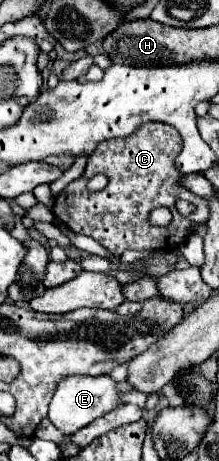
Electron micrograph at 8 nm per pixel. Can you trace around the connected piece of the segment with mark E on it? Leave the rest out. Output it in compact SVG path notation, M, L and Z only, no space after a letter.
M68 376L64 382L58 384L58 388L52 396L50 412L48 412L50 422L66 436L78 432L80 428L84 428L92 420L96 420L96 418L100 418L100 416L104 416L104 414L122 406L122 402L120 402L122 392L116 386L118 386L118 382L112 380L110 376L96 376L96 378Z

